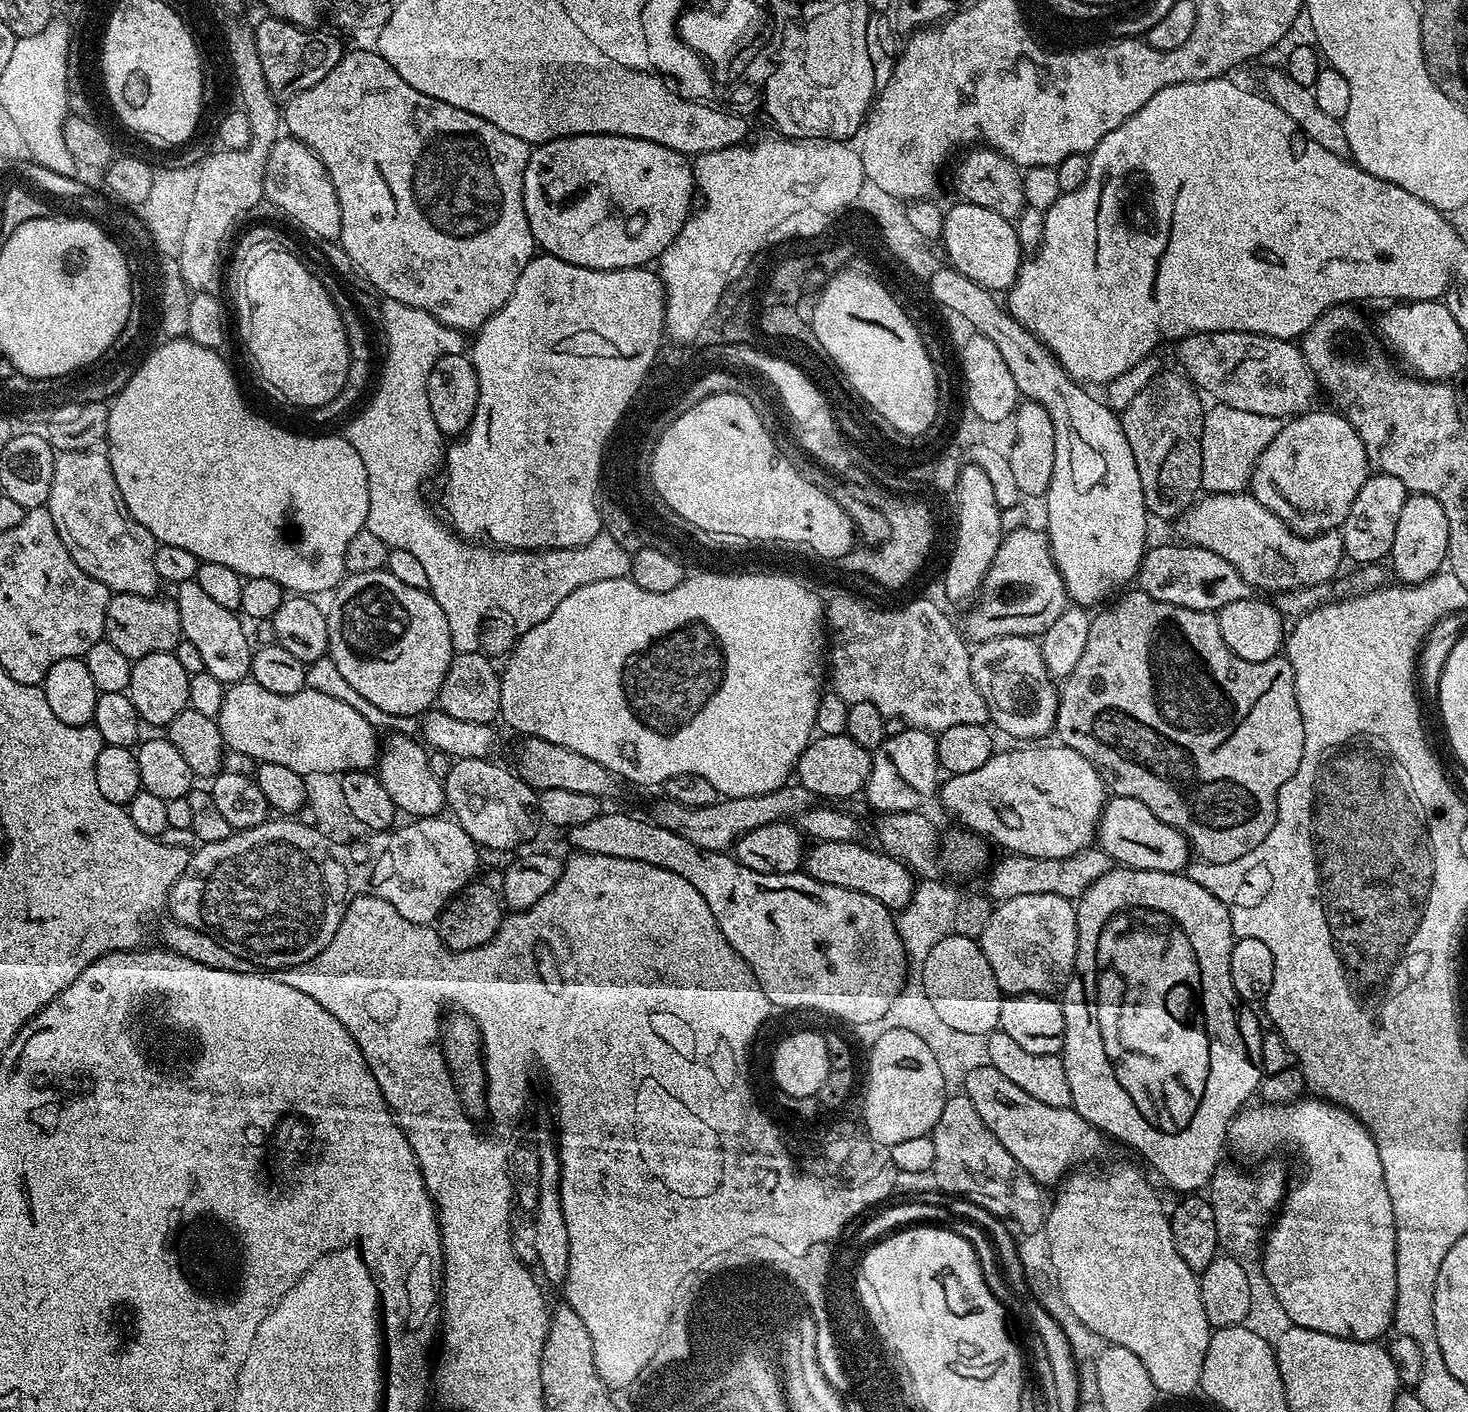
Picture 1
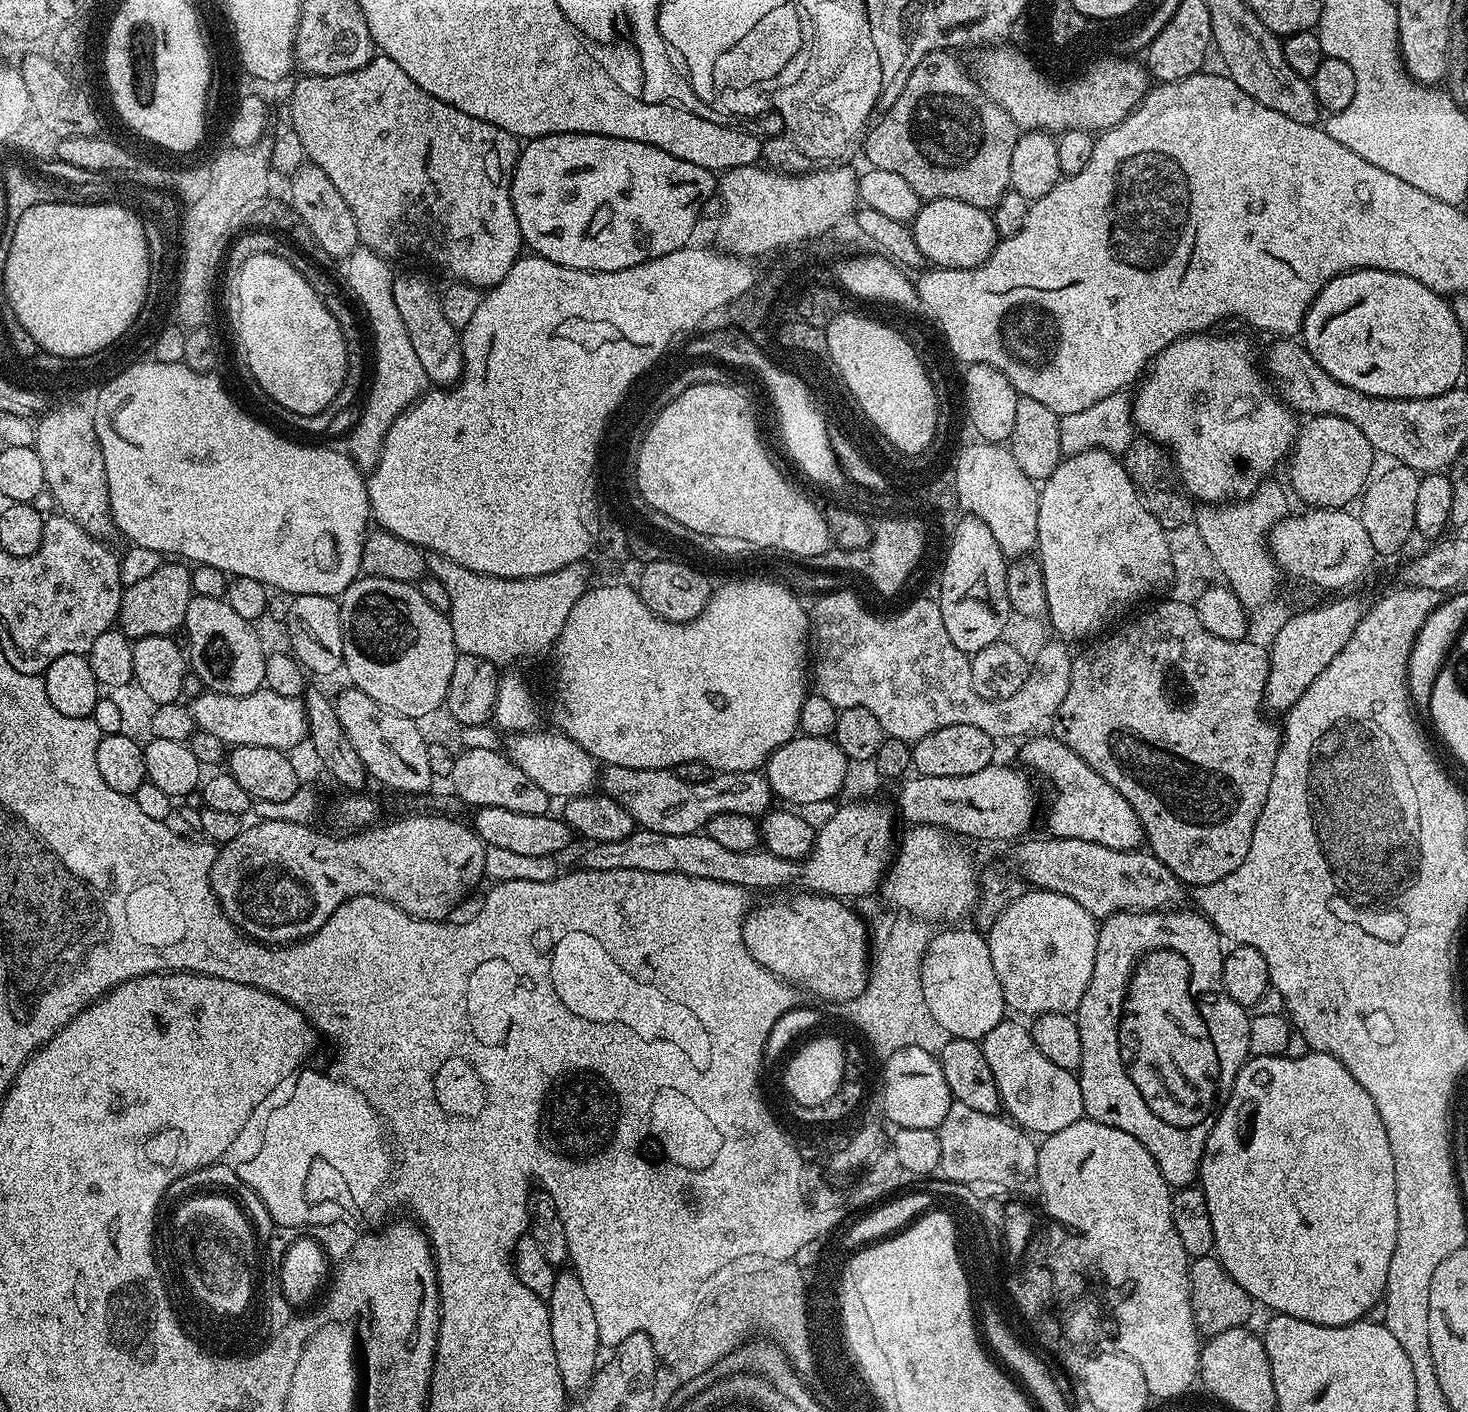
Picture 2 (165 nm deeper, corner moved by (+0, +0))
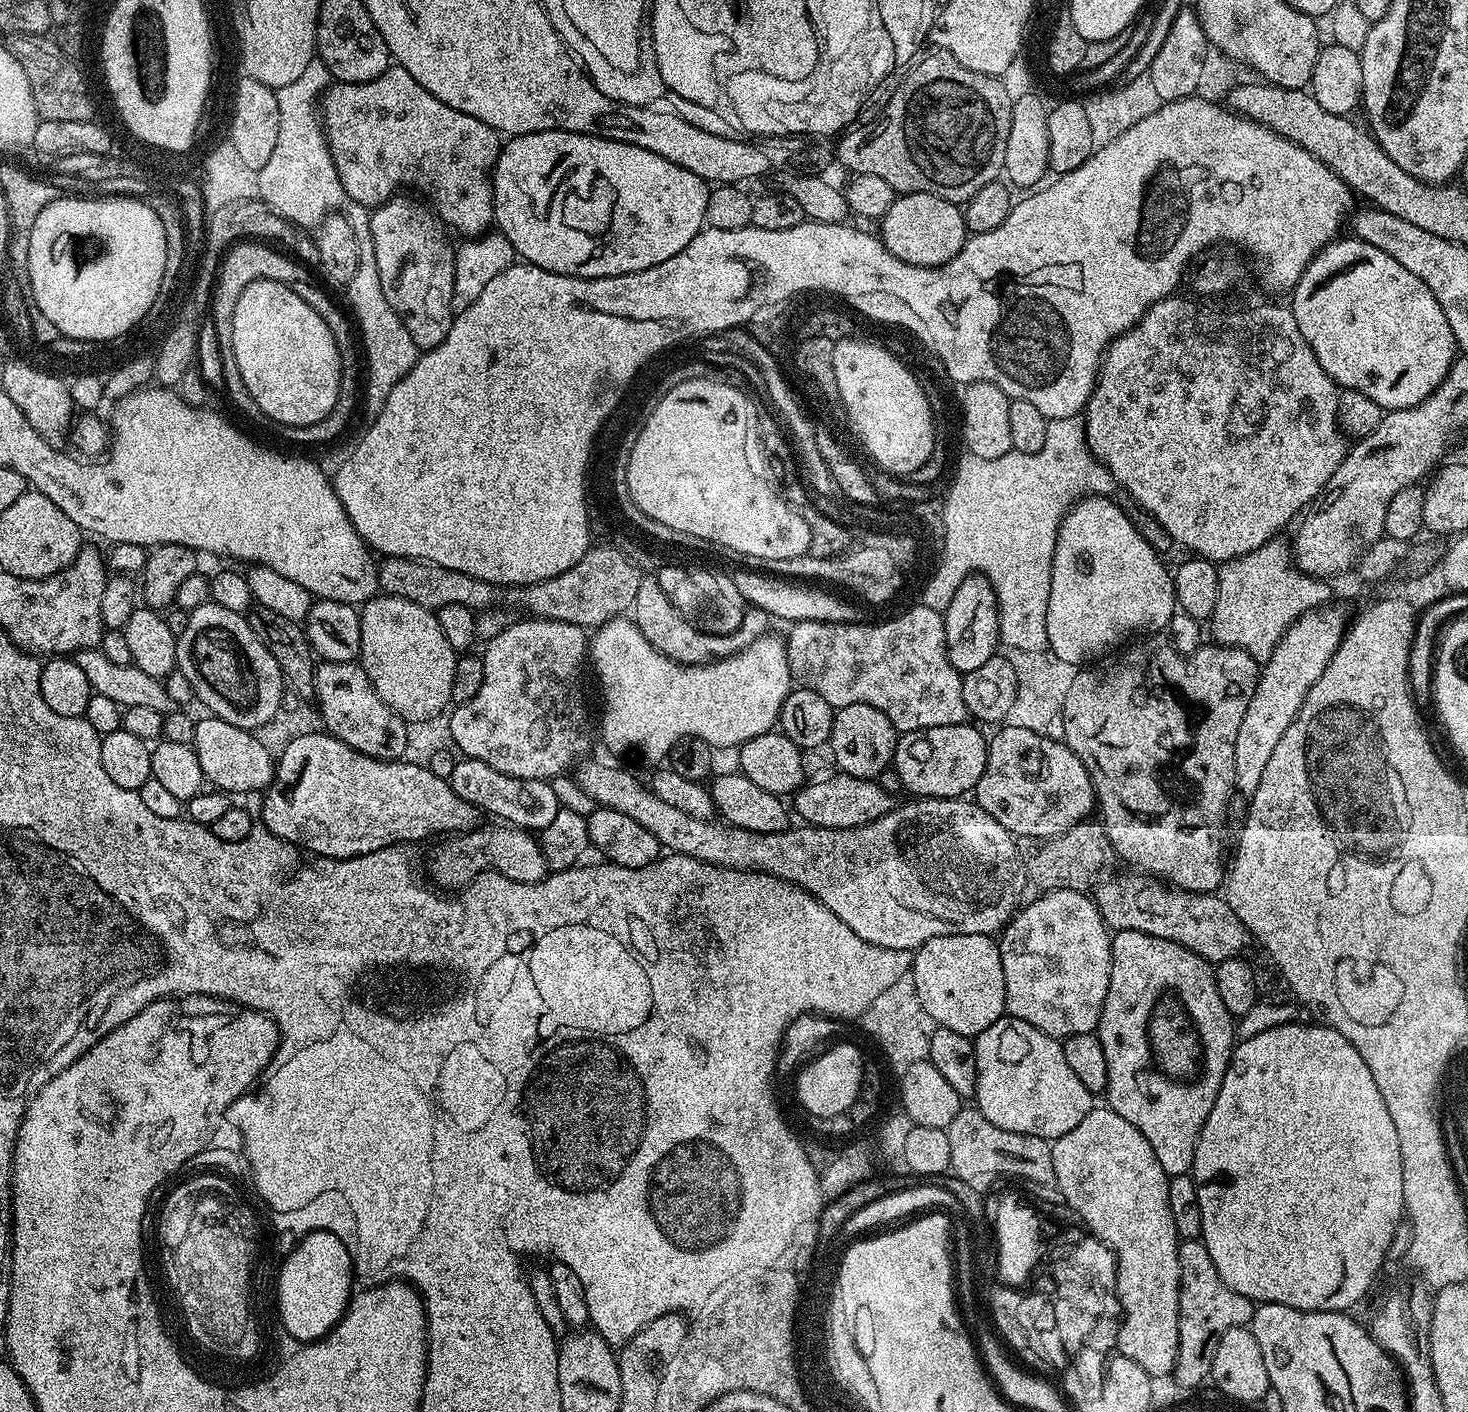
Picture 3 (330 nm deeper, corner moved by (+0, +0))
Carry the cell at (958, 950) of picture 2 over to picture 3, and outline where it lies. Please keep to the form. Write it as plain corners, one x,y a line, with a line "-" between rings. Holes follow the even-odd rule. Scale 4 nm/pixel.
954,934
930,938
930,942
915,949
910,979
926,1014
930,1014
939,1027
954,1030
954,1034
975,1038
982,1034
982,1030
994,1026
994,1022
998,1022
1000,1017
1005,1015
1006,978
1002,974
1000,945
992,936

